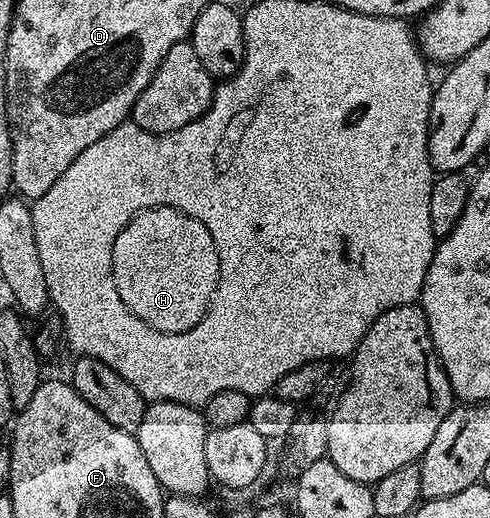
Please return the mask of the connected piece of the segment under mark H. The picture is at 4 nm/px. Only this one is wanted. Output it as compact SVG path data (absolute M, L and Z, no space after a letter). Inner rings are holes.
M167 206L143 210L122 229L111 248L111 266L125 307L167 334L191 330L204 318L220 275L219 252L205 225Z

